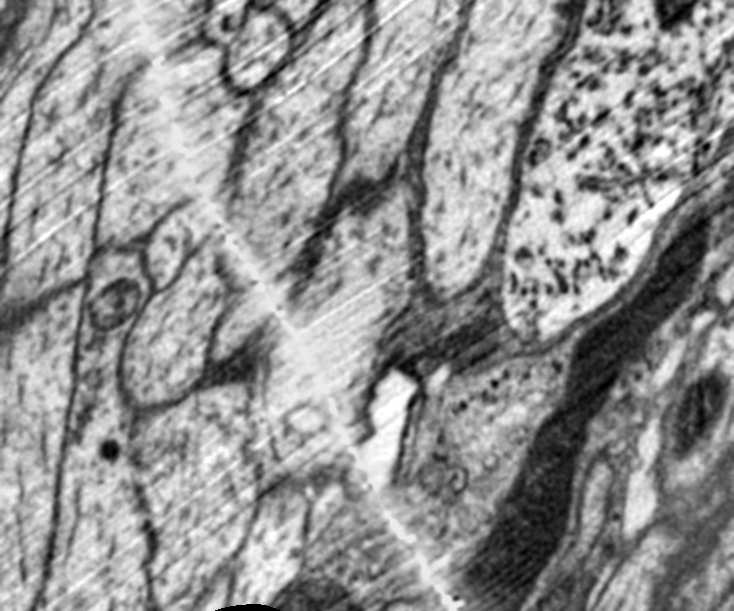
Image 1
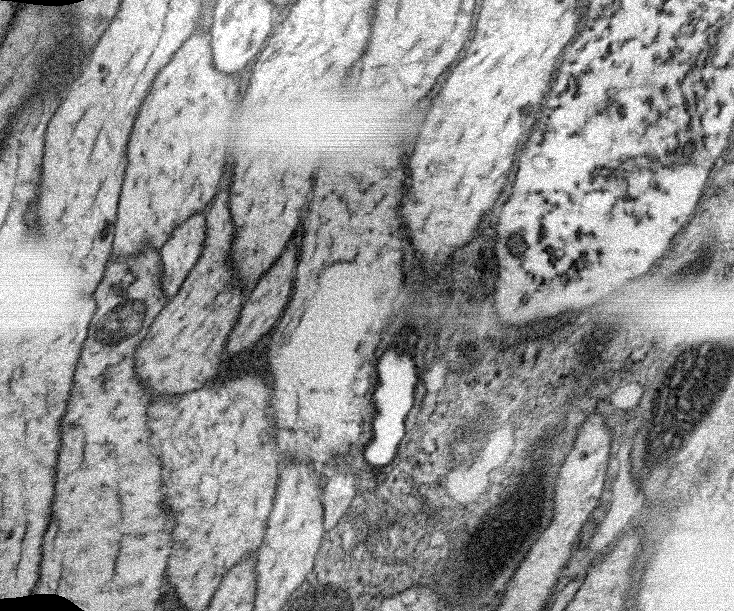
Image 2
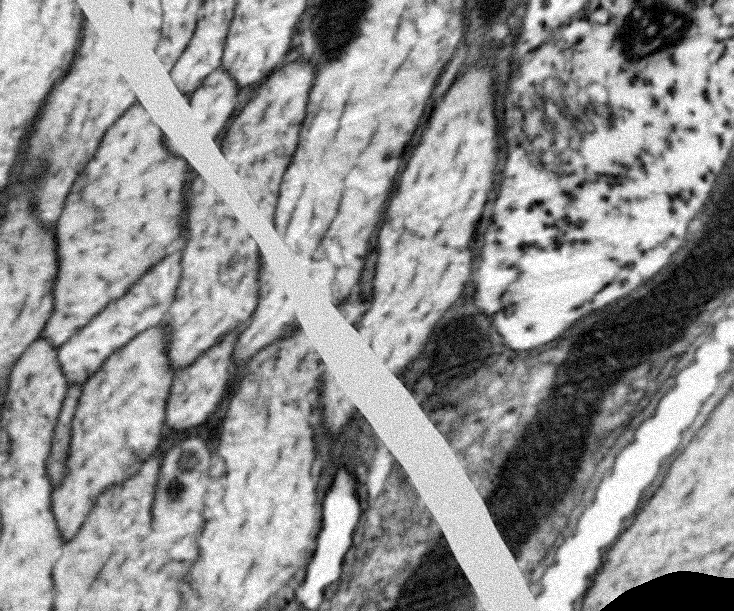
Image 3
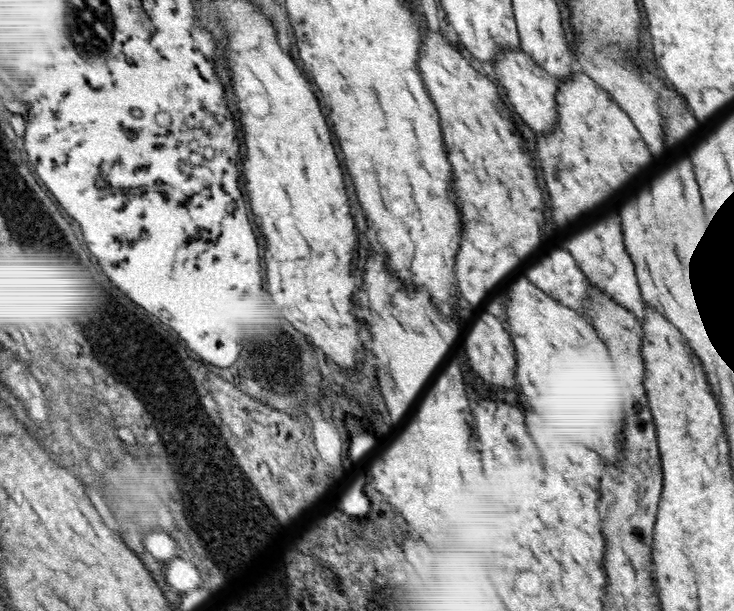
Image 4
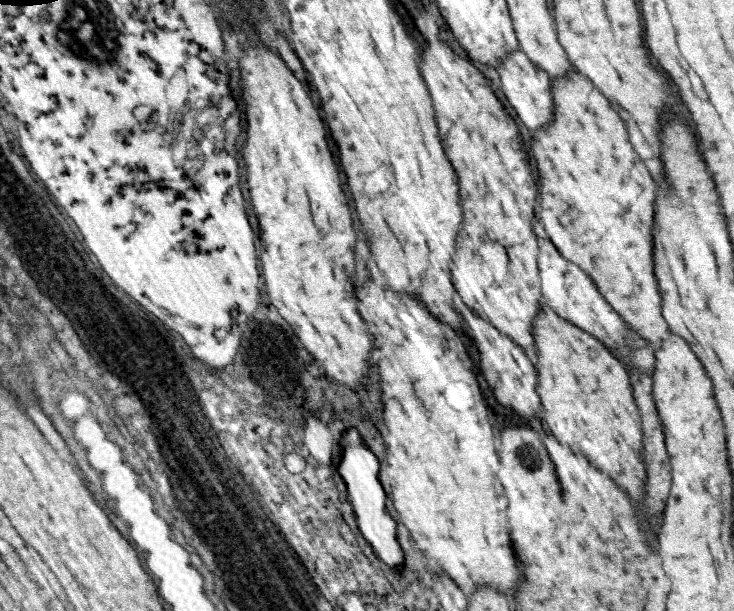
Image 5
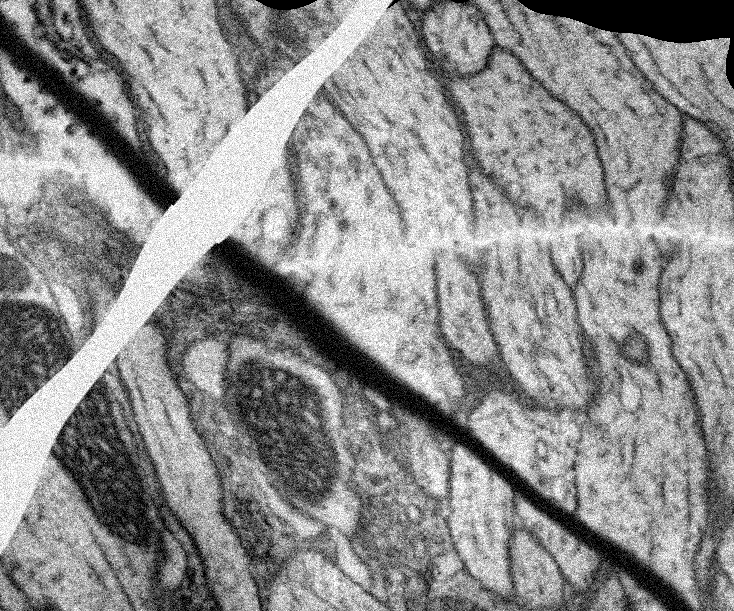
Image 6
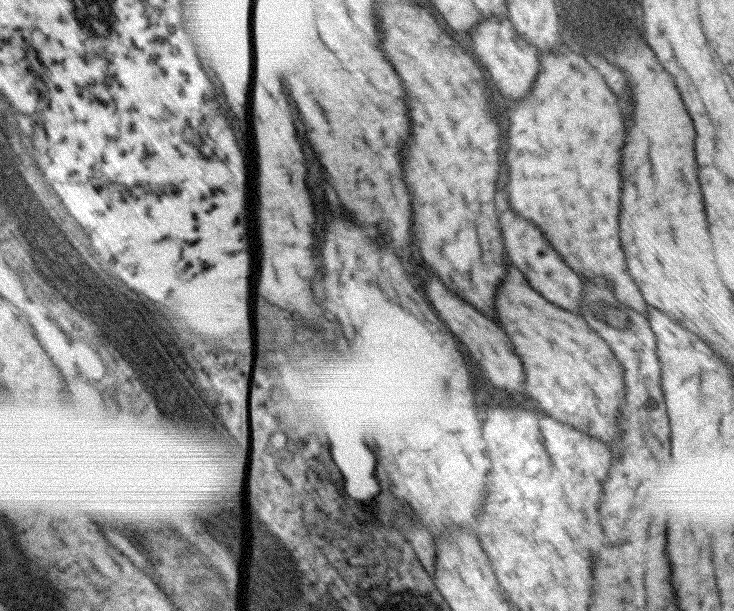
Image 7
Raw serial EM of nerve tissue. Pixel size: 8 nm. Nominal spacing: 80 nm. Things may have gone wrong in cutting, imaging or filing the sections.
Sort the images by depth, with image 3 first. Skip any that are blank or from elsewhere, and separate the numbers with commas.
3, 5, 4, 7, 1, 2, 6

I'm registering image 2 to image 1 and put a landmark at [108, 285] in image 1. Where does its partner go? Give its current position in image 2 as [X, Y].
[115, 306]

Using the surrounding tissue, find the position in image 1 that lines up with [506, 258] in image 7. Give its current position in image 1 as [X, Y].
[204, 250]

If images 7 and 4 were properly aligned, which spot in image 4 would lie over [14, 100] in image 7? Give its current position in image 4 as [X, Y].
[4, 101]

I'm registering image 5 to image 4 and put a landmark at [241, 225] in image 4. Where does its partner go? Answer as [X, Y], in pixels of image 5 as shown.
[233, 217]

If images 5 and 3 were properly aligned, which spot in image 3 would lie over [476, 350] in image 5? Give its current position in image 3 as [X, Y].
[240, 356]

